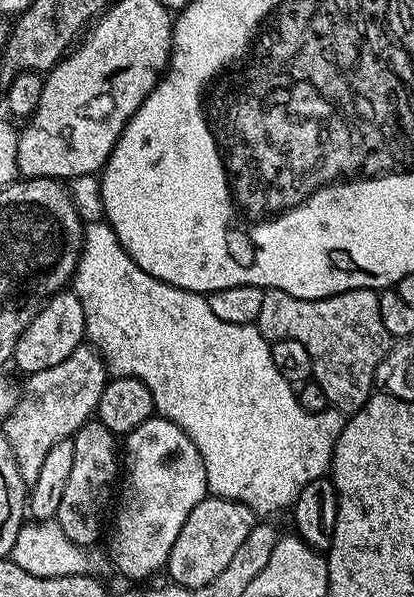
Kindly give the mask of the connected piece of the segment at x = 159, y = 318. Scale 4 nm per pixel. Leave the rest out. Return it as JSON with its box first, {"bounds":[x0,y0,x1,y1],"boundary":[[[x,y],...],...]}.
{"bounds":[72,220,346,516],"boundary":[[[105,220],[85,223],[82,232],[82,255],[78,257],[78,265],[74,268],[72,293],[78,297],[84,308],[84,324],[89,345],[102,355],[107,371],[115,378],[135,378],[148,384],[148,392],[152,392],[157,417],[167,418],[169,422],[179,426],[192,440],[192,444],[196,444],[204,460],[206,488],[213,497],[236,500],[247,506],[255,516],[274,514],[285,506],[286,509],[293,507],[300,492],[304,492],[304,488],[312,484],[312,480],[327,477],[330,461],[334,458],[336,440],[340,440],[340,432],[346,426],[346,418],[333,408],[313,414],[298,403],[295,387],[288,380],[284,380],[284,376],[280,376],[280,371],[276,369],[276,364],[272,364],[271,343],[261,334],[257,325],[228,324],[228,320],[220,320],[220,316],[214,315],[207,295],[197,294],[191,290],[181,290],[172,284],[156,280],[156,276],[148,276],[148,272],[139,268],[132,260],[132,256],[128,256],[125,248],[118,243],[116,232]]]}

